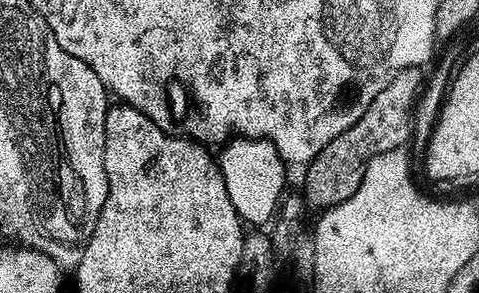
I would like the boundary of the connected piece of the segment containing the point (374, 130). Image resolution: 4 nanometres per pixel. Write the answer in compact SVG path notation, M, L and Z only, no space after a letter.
M408 67L400 71L380 95L370 101L368 111L348 131L336 135L320 155L313 157L305 166L306 193L304 200L311 210L325 211L336 207L336 203L344 203L344 199L352 199L356 195L356 187L364 179L364 171L368 163L376 155L384 155L393 149L403 148L414 129L413 112L417 106L420 94L416 85L424 85L423 70L419 67Z

